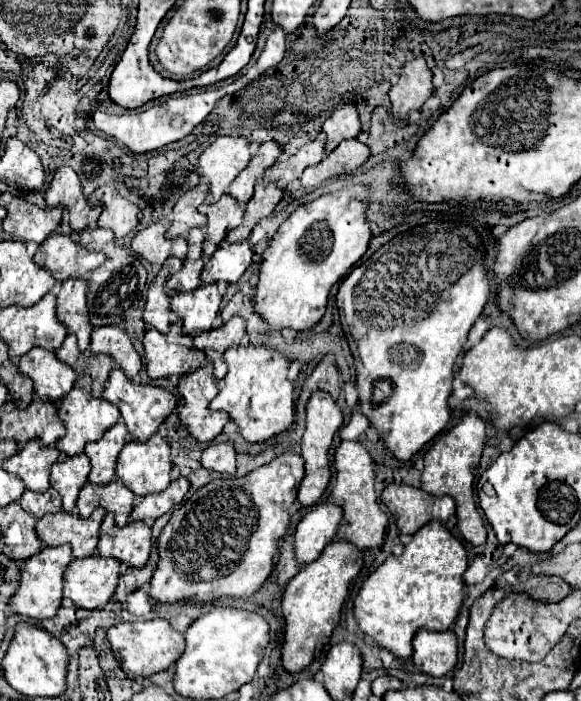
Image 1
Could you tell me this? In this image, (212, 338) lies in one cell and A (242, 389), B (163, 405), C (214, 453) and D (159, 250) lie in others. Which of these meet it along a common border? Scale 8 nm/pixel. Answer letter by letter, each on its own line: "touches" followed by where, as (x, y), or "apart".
A: touches (226, 360)
B: apart
C: apart
D: apart

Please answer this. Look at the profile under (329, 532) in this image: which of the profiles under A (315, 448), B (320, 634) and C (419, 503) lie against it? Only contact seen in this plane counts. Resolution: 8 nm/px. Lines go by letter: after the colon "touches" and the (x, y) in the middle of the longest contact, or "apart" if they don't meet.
A: touches (312, 506)
B: touches (320, 554)
C: apart

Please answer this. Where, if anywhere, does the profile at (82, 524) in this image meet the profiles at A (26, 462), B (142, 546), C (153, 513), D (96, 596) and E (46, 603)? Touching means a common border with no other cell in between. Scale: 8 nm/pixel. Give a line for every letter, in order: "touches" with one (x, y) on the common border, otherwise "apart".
A: apart
B: touches (99, 532)
C: apart
D: touches (85, 556)
E: touches (62, 544)

